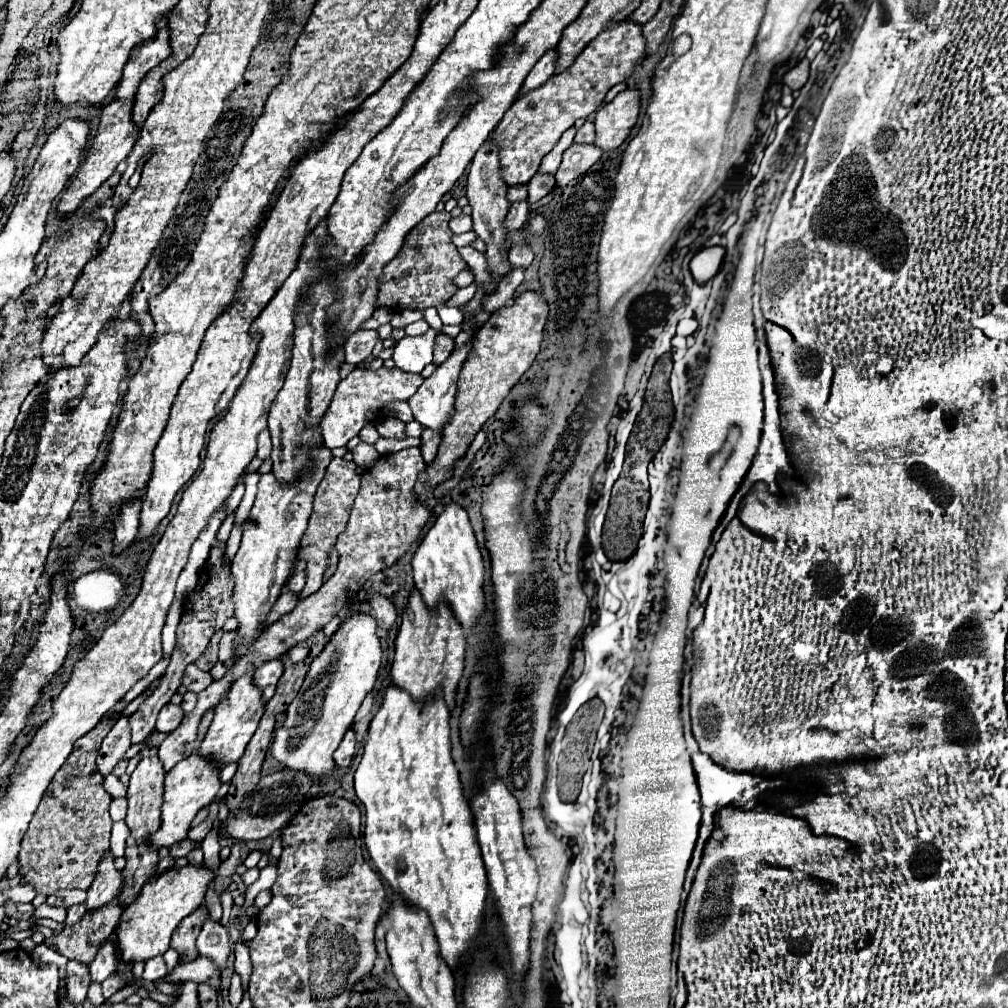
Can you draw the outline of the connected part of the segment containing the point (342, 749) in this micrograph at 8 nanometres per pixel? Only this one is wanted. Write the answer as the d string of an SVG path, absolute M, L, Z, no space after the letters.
M349 730L349 732L345 734L341 746L339 746L337 752L335 752L335 762L337 762L337 766L347 768L347 766L351 764L353 754L355 754L355 744L357 744L357 742L355 742L355 732Z

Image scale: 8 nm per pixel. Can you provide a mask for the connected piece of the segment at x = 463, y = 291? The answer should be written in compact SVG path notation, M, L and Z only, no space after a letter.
M472 283L468 287L460 288L458 291L444 303L445 306L449 307L460 307L467 303L475 294L478 285Z

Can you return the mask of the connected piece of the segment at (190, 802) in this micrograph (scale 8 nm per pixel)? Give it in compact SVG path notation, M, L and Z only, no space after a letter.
M191 754L189 758L179 762L165 776L165 802L161 806L161 828L155 834L151 834L149 844L159 850L185 840L195 814L213 802L219 786L221 786L219 770L215 768L213 762L199 758L199 754Z

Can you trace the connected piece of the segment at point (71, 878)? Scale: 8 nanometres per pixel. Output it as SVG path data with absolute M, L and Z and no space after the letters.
M99 722L89 734L75 742L69 762L55 774L37 814L33 816L19 852L21 882L35 884L37 892L53 894L63 888L87 890L97 874L97 866L105 850L109 850L111 796L103 788L103 776L97 772L95 758L111 722Z

